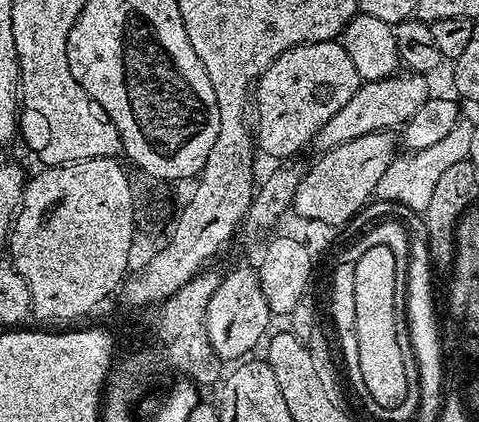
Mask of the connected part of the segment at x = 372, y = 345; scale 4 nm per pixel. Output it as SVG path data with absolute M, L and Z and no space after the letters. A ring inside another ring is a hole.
M370 249L370 253L366 253L366 257L362 257L362 261L352 261L352 264L356 275L356 347L360 351L360 375L364 375L364 393L367 398L379 397L382 405L398 405L398 401L404 395L406 380L410 378L411 374L406 369L406 357L402 354L402 341L398 338L400 327L394 321L394 257L390 257L390 253L386 253L386 249Z

